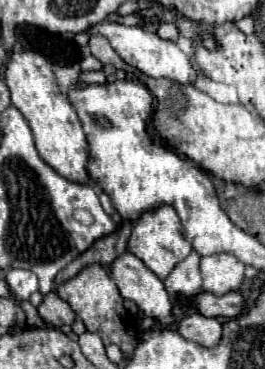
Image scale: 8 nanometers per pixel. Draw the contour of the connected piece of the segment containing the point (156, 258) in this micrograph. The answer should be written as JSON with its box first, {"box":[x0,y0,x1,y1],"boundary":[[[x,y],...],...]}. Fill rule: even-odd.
{"box":[128,204,192,280],"boundary":[[[162,204],[158,208],[146,210],[134,222],[132,236],[128,240],[128,252],[138,256],[160,280],[166,280],[166,276],[174,270],[174,266],[178,262],[182,262],[192,252],[192,244],[184,238],[182,222],[180,222],[176,210],[172,206],[168,206],[168,204]]]}

